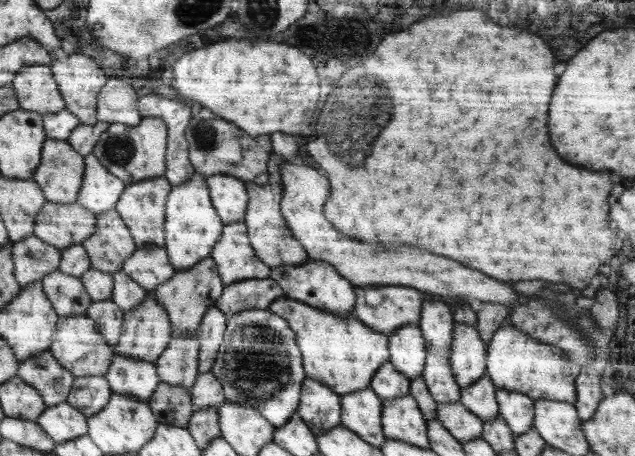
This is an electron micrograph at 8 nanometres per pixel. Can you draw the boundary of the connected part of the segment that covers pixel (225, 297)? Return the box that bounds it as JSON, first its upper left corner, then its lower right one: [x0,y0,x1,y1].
[216,277,284,316]

